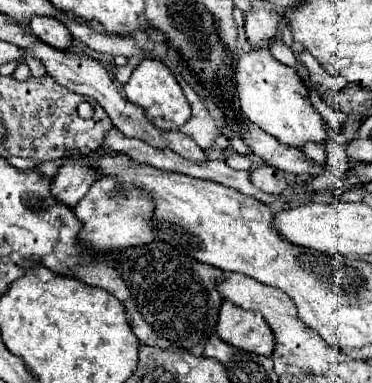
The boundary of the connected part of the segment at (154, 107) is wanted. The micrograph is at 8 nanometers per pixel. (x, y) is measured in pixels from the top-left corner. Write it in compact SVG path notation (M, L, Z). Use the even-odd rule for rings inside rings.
M144 58L132 70L130 80L124 84L124 92L132 104L138 104L146 110L146 116L160 130L178 130L190 118L190 106L188 106L188 100L186 100L180 84L178 84L178 80L170 72L170 68L160 60Z

